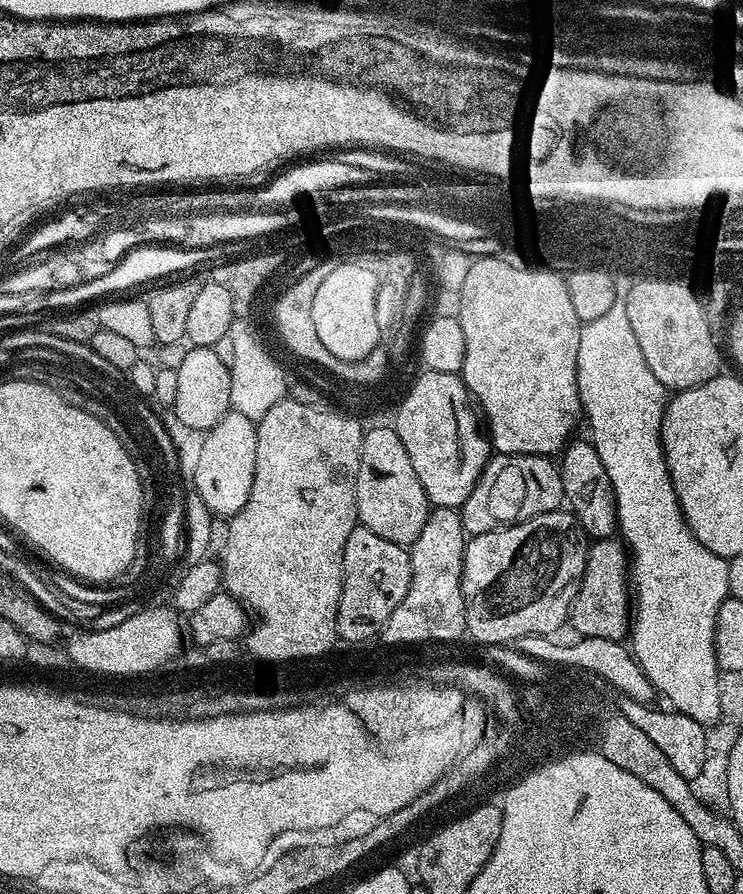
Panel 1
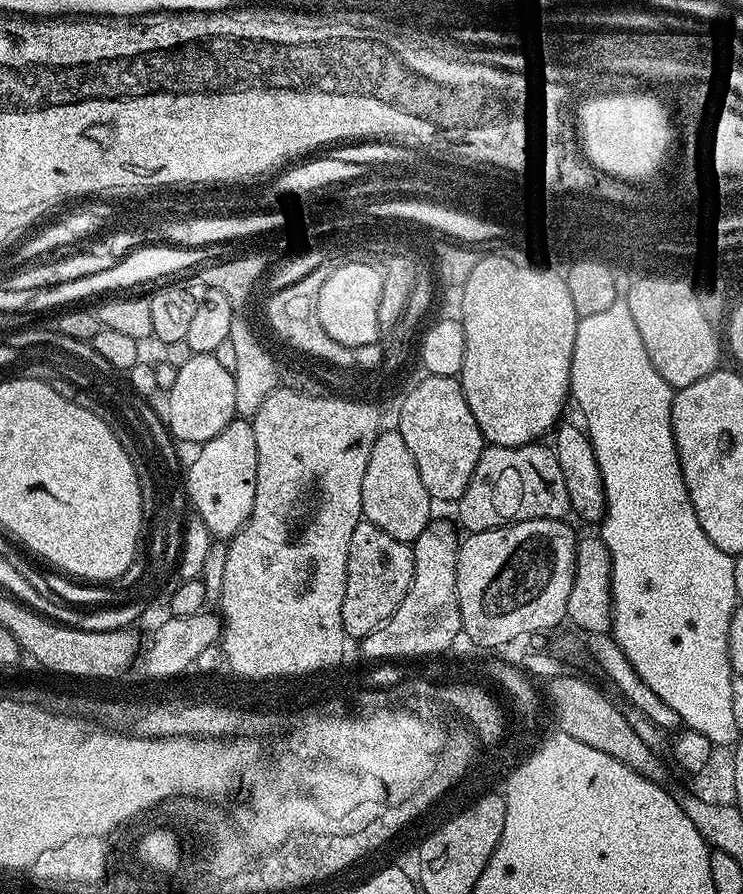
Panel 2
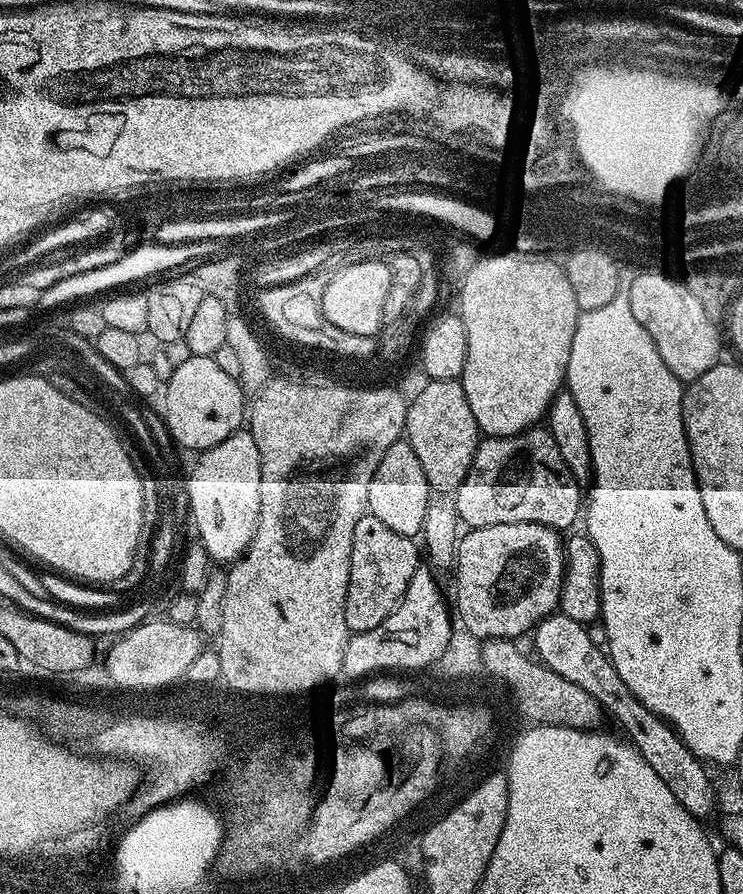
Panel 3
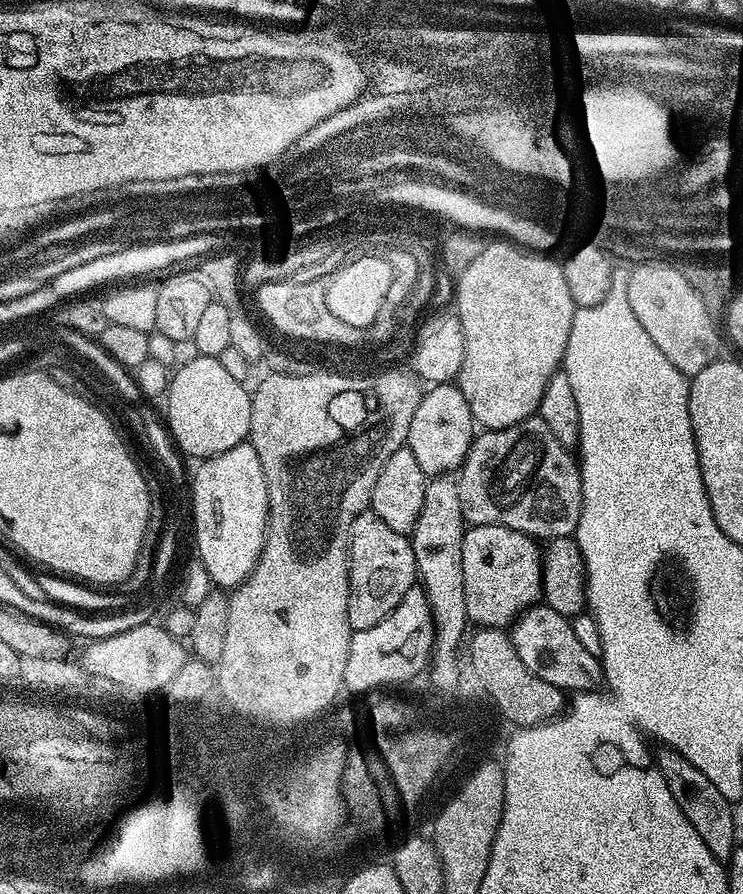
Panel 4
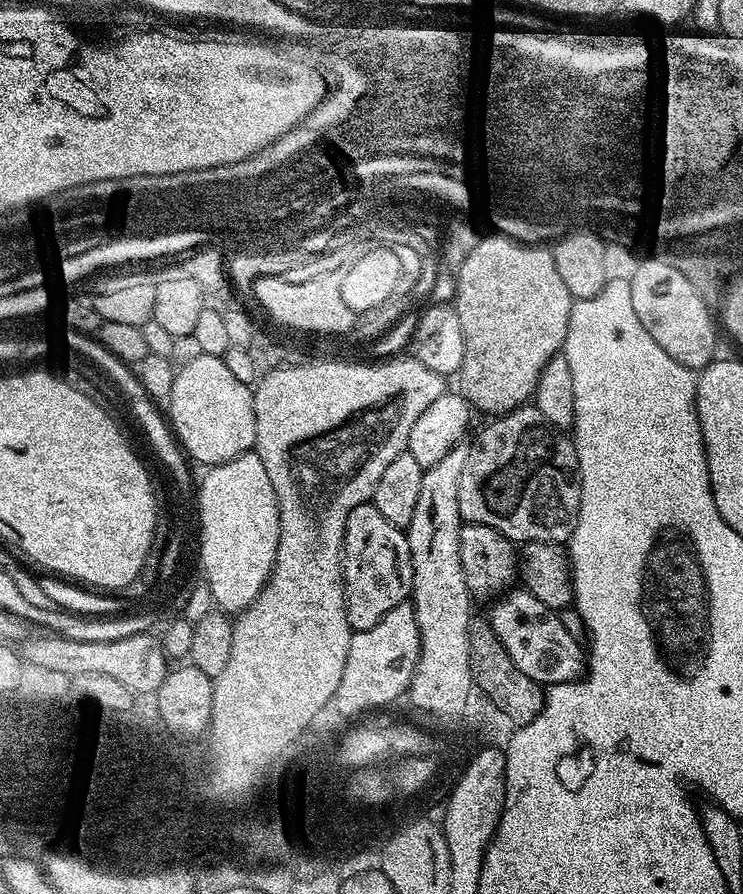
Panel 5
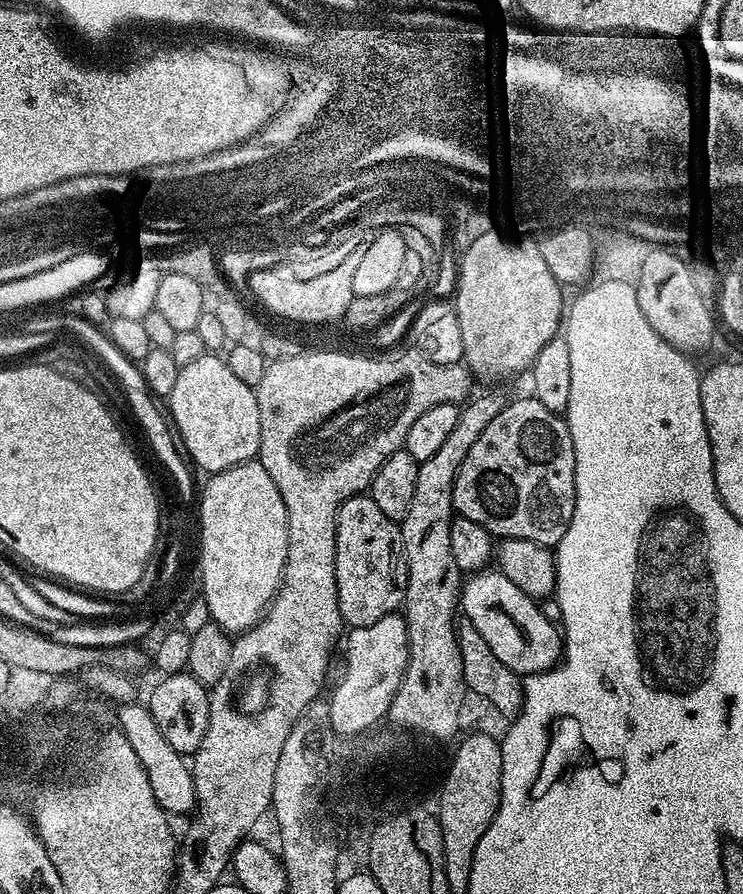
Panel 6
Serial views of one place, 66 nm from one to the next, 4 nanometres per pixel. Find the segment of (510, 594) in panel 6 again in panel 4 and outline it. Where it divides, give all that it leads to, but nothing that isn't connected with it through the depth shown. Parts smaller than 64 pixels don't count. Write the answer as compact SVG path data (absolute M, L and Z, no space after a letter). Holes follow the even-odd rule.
M543 602L527 608L516 617L510 628L514 650L518 658L522 658L522 664L532 674L538 674L542 682L550 682L550 686L568 694L595 692L605 683L604 665L601 657L597 653L595 656L580 641L580 636L572 629L572 624L569 617L558 614L558 610L549 608Z

